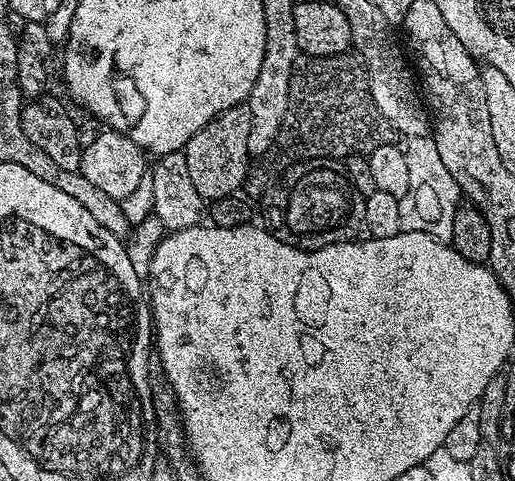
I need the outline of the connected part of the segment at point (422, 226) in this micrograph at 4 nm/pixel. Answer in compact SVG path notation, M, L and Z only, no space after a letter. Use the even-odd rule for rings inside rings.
M421 136L413 138L417 144L406 143L404 145L411 186L407 186L407 194L400 197L401 231L418 232L436 240L452 241L455 210L463 200L461 187L457 185L455 178L451 178L451 174L447 174L447 166L443 166L443 158L439 158L439 150L435 142L421 144Z

